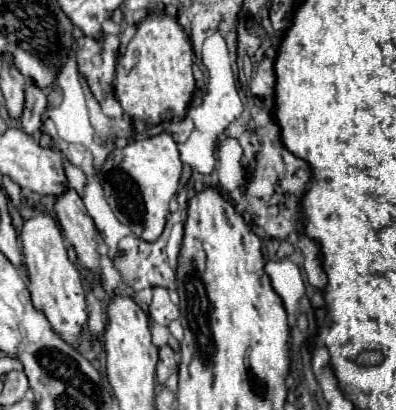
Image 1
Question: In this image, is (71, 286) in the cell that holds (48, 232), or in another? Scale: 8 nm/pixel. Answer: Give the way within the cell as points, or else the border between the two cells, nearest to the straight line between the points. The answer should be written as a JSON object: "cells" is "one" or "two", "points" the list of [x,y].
{"cells":"one","points":[[60,258]]}

